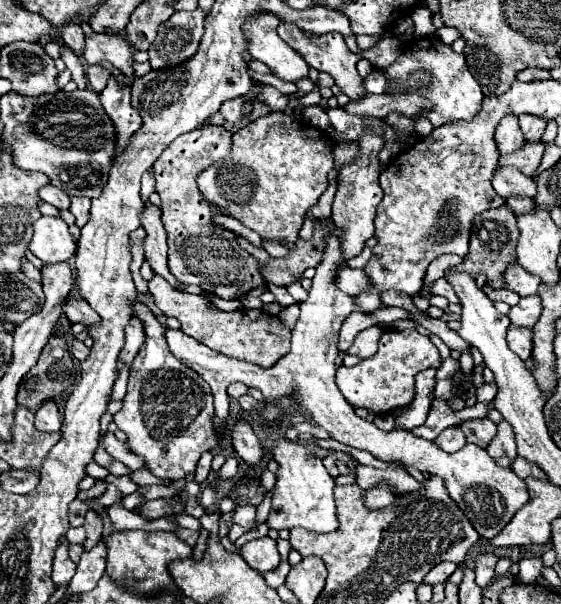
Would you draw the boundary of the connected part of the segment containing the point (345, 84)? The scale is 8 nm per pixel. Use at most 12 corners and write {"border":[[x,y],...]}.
{"border":[[292,22],[278,34],[308,66],[328,72],[350,100],[368,94],[342,34],[306,38]]}

